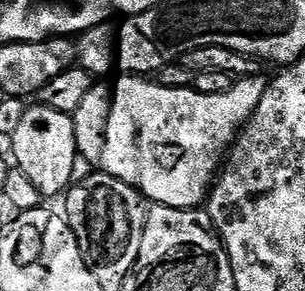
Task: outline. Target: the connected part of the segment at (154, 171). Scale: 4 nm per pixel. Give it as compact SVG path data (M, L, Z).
M119 76L111 81L115 80L108 86L92 85L89 96L85 96L81 108L77 108L73 115L76 140L85 144L88 155L107 154L109 161L119 162L123 170L131 170L130 181L137 184L144 199L182 210L193 210L206 203L224 165L225 155L235 145L240 130L253 116L257 104L261 104L269 85L266 77L248 76L232 81L229 92L202 94L193 88L161 87L158 81L143 76Z

